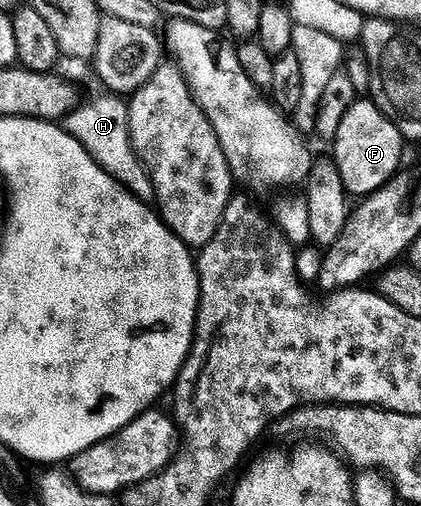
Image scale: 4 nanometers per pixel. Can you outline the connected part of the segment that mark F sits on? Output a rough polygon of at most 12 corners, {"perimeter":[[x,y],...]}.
{"perimeter":[[364,97],[342,117],[334,160],[367,197],[401,170],[404,134]]}

